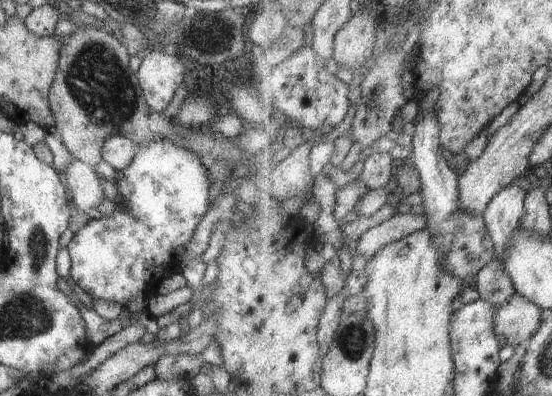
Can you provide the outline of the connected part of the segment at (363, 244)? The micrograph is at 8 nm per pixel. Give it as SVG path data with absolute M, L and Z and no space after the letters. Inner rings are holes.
M399 214L367 231L353 246L363 257L374 256L388 243L399 241L412 233L428 227L428 217L424 214Z

